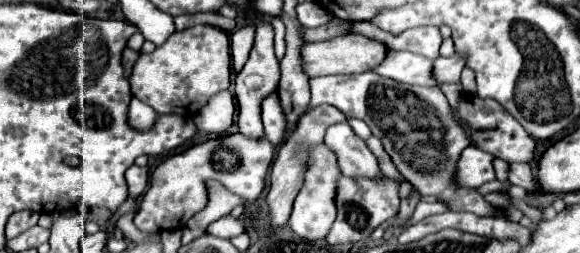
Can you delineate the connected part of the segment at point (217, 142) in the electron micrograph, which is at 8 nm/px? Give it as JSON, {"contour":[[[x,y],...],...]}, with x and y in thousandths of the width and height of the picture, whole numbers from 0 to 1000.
{"contour":[[[395,530],[364,545],[343,577],[329,577],[309,609],[281,632],[260,688],[260,719],[253,759],[243,775],[240,830],[233,846],[233,893],[243,917],[278,917],[288,901],[309,909],[357,814],[357,743],[353,711],[391,711],[391,743],[422,783],[426,798],[440,798],[450,751],[457,743],[457,688],[471,632],[471,577],[460,545],[433,553],[419,530]]]}

